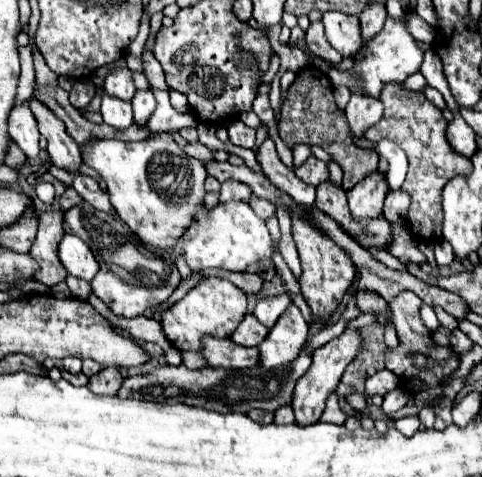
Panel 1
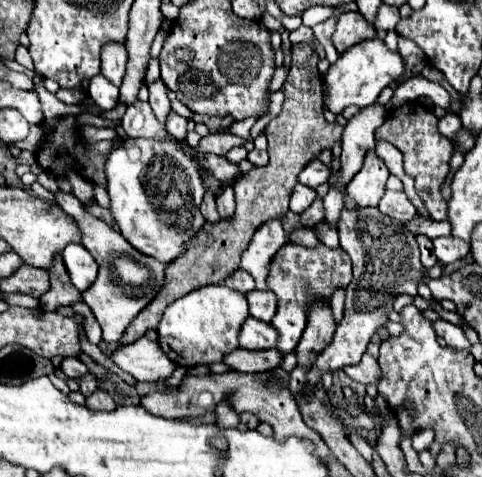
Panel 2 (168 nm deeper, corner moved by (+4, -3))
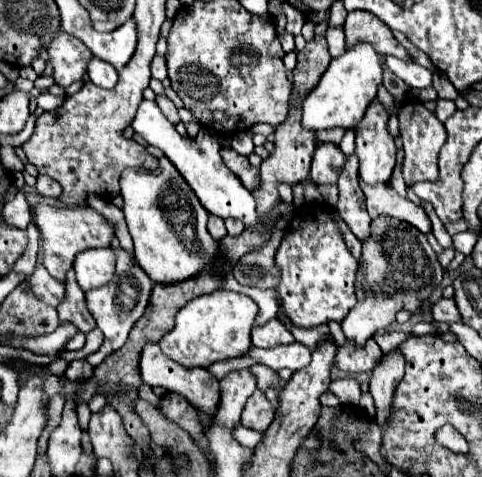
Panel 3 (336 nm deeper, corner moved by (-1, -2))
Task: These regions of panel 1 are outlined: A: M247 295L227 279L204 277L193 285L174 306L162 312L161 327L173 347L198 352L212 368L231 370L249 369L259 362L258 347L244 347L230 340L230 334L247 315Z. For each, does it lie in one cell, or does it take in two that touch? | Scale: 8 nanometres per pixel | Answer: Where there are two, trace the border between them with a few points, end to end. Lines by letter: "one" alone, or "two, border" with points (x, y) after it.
A: two, border (228, 338), (207, 334), (200, 341), (197, 351)

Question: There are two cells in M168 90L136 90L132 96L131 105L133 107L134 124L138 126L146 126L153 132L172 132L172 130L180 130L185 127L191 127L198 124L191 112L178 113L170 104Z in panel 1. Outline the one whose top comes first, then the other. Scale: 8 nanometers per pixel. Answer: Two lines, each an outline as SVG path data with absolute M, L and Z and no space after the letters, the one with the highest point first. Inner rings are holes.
M149 88L136 90L132 96L131 105L133 107L134 124L145 126L146 120L152 116L157 107L157 99L153 90Z
M153 90L155 99L157 99L156 110L149 119L146 120L145 126L153 132L172 132L185 127L191 127L198 124L191 112L178 113L170 104L168 90Z

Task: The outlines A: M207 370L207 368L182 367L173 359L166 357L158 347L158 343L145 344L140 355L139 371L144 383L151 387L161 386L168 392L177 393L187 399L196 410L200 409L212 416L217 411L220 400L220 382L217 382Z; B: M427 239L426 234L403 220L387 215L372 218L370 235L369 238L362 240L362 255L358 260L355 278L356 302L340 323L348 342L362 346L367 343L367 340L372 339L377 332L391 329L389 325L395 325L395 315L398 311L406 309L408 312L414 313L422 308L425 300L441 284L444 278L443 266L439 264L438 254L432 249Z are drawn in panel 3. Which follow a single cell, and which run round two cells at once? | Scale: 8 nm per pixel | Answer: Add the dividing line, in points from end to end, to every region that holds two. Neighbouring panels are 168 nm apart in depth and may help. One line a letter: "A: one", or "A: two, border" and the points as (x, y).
A: one
B: one

